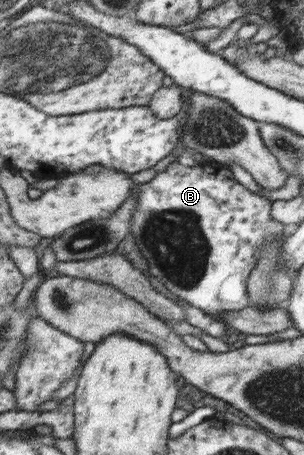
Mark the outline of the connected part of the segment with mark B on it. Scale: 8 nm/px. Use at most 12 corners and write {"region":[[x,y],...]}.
{"region":[[226,166],[138,185],[149,275],[224,323],[288,227]]}

